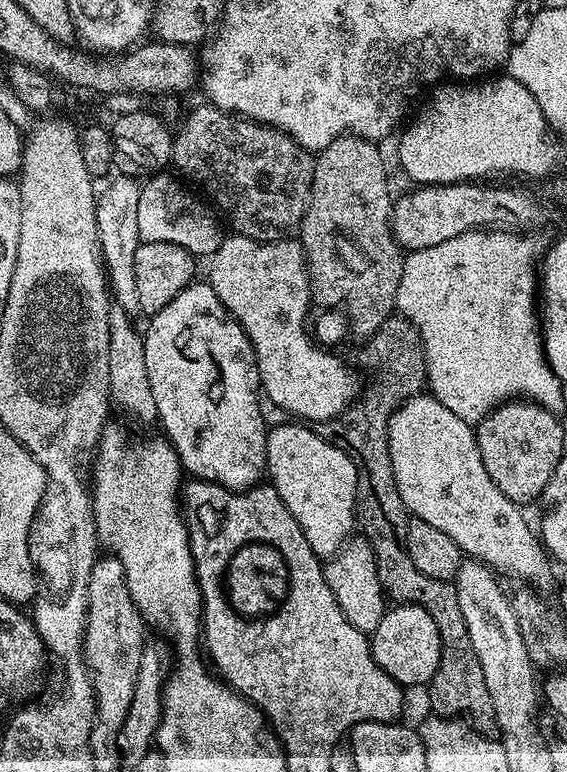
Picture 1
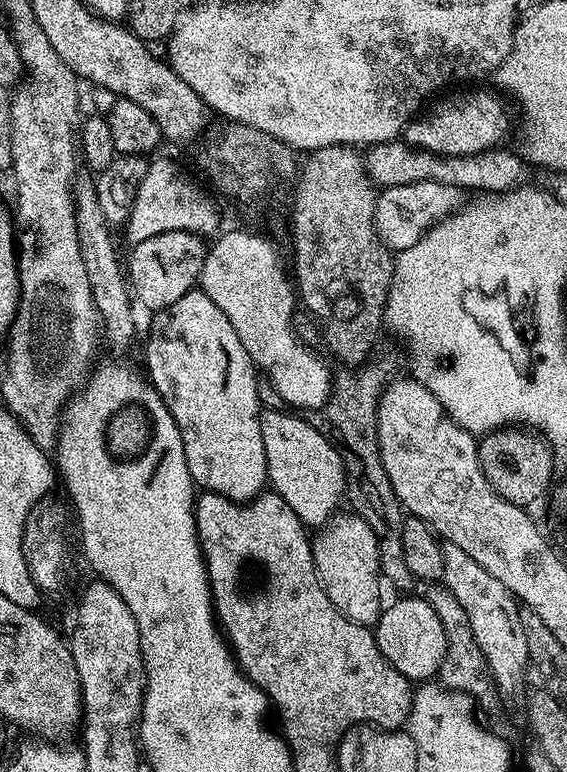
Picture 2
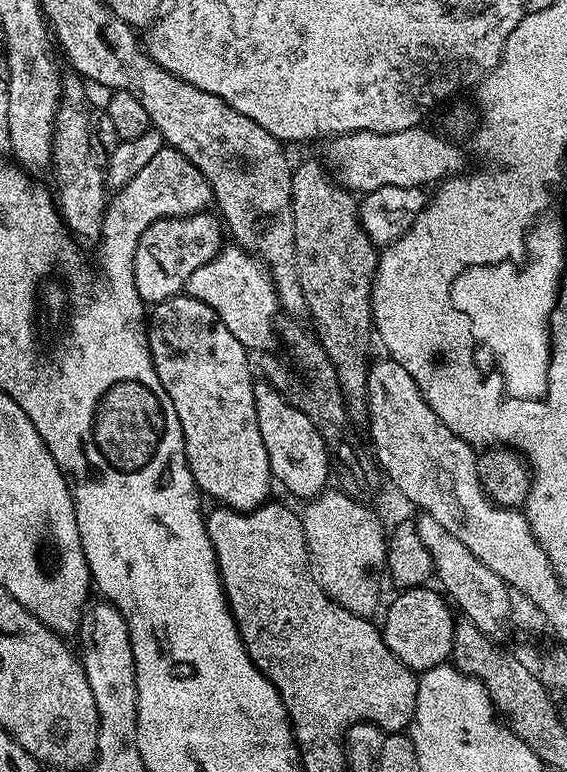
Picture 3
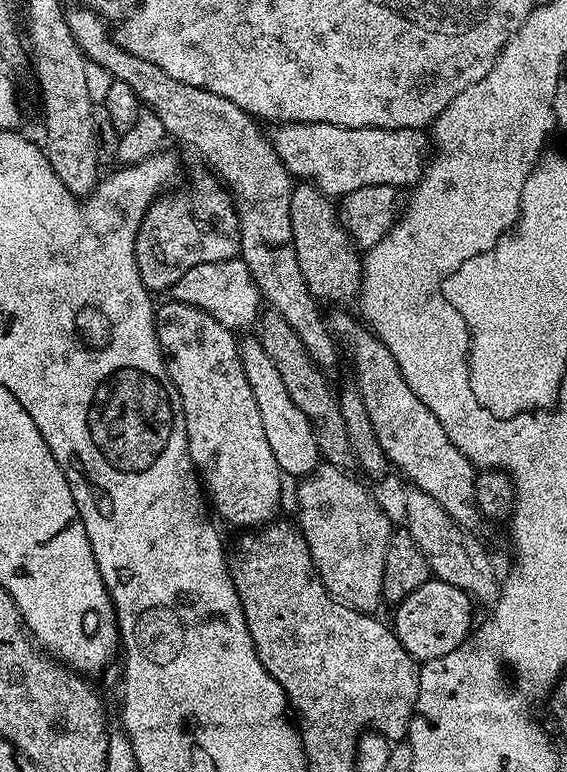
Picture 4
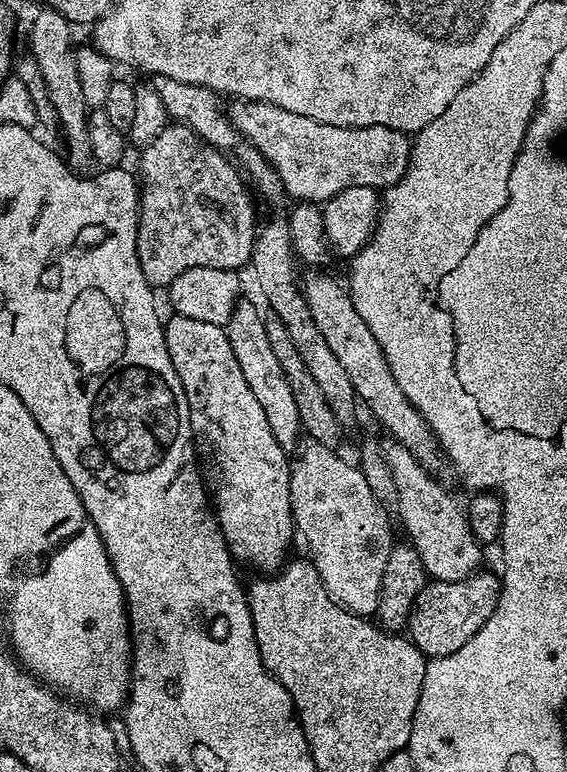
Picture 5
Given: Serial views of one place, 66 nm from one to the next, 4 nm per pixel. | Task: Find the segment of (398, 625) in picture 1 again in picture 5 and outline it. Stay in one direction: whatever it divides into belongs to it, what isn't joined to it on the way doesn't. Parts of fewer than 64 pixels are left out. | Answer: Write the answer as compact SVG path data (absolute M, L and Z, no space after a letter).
M477 570L472 575L465 577L464 580L454 580L452 582L432 580L425 583L424 589L420 591L414 602L406 629L412 643L418 646L418 650L423 652L425 657L454 654L454 650L466 646L466 642L470 642L470 638L474 638L474 634L484 625L486 618L490 618L490 614L494 614L500 597L500 576L497 573L484 571Z

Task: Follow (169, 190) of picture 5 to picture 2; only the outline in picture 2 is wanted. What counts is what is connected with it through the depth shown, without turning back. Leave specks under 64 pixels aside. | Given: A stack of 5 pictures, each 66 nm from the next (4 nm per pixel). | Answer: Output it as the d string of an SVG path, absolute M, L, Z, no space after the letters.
M159 232L154 238L135 241L131 245L132 253L126 256L126 276L130 281L130 292L144 308L149 308L149 313L161 312L166 306L174 306L182 294L193 291L197 287L200 271L204 265L206 244L197 233L194 232Z

